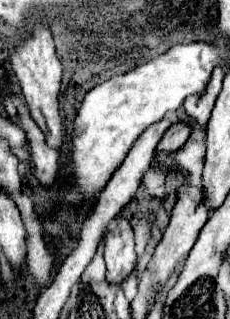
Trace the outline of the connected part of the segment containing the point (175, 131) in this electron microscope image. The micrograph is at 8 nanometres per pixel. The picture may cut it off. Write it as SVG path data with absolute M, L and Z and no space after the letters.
M187 123L171 125L167 129L167 133L163 135L163 139L159 141L157 153L175 153L175 151L179 151L185 145L185 141L189 139L189 133L191 133L191 129L189 129Z

